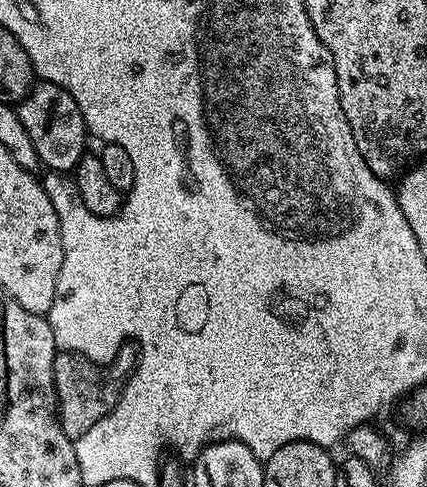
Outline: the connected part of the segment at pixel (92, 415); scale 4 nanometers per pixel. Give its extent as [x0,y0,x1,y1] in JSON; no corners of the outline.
[54,349,136,438]

